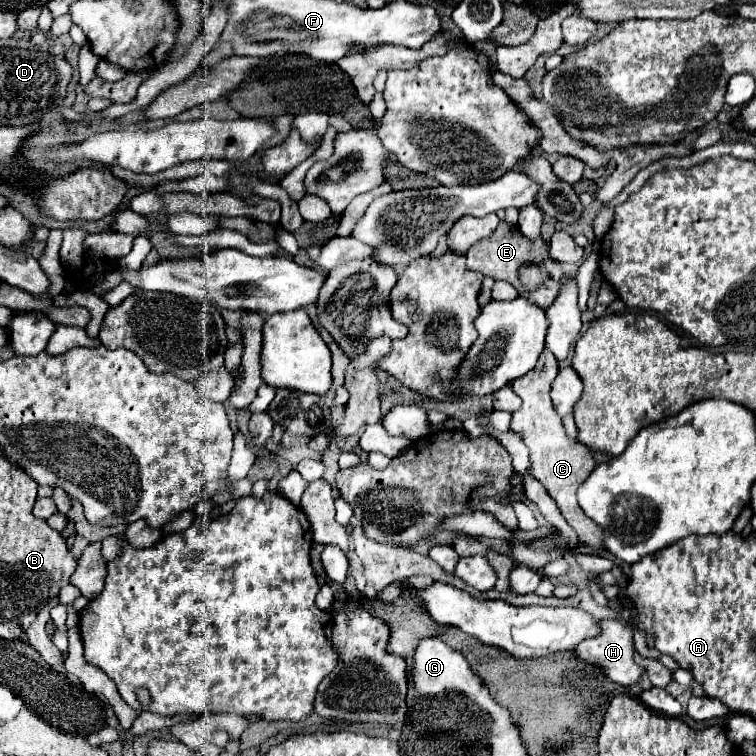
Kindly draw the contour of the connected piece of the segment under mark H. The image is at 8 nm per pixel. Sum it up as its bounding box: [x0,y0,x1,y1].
[574,619,644,687]

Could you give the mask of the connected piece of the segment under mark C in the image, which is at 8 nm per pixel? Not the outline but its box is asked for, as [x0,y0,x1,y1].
[510,351,604,551]

